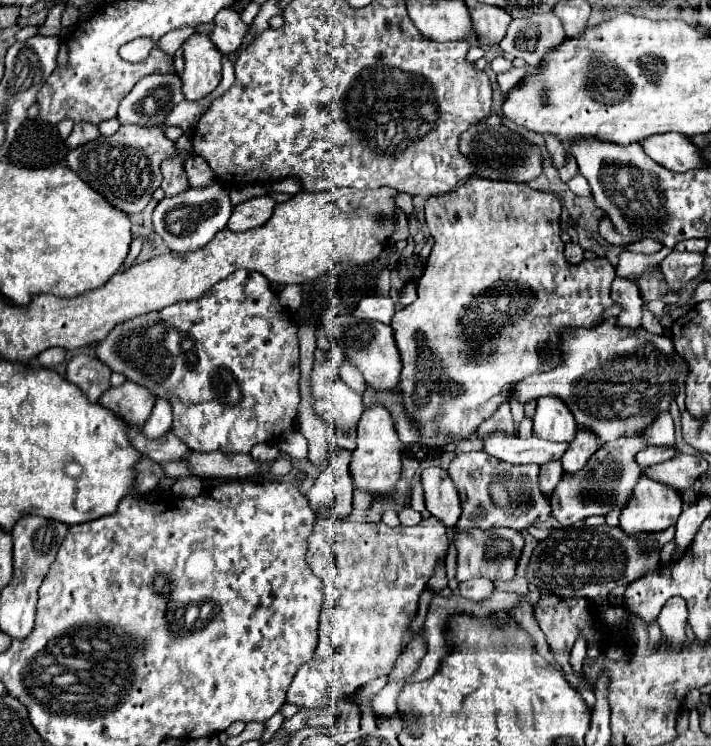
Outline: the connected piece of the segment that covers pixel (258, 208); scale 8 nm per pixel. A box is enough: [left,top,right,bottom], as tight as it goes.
[227,195,275,231]

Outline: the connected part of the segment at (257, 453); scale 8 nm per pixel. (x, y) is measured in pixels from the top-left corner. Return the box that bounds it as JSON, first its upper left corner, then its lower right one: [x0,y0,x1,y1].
[249,443,279,463]

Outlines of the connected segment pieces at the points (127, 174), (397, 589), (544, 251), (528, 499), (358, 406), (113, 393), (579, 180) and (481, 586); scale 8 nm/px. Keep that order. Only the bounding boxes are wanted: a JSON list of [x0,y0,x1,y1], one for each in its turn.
[[67,125,179,213],[287,517,449,709],[393,177,615,447],[447,453,551,531],[311,365,363,433],[99,381,155,427],[567,175,591,199],[459,579,495,601]]

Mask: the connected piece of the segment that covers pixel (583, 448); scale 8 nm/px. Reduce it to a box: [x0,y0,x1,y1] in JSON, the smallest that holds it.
[561,429,599,473]

